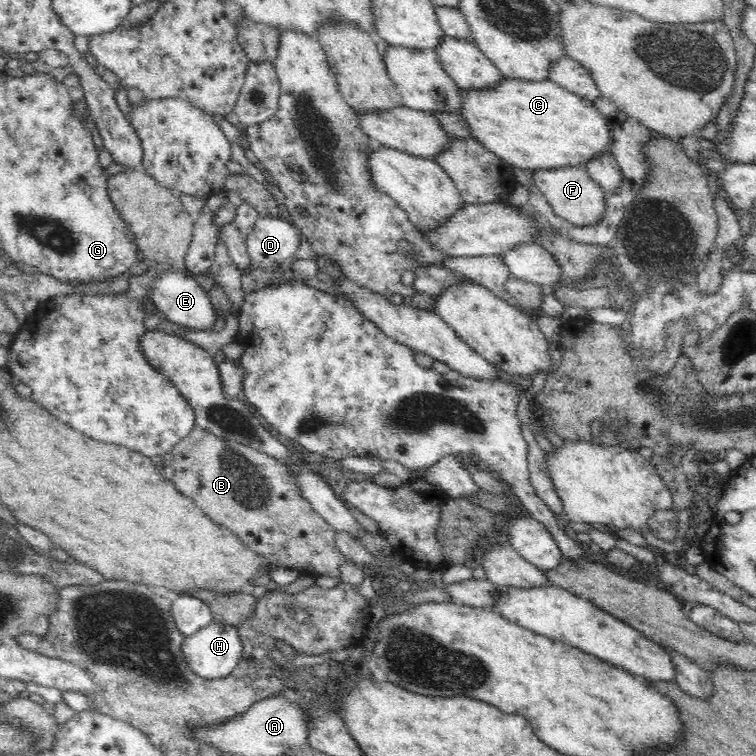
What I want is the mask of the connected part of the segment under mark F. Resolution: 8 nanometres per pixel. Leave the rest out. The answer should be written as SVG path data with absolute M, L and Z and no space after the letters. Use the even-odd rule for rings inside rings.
M584 166L536 169L532 174L531 182L540 189L555 214L567 220L568 226L595 225L603 219L607 207L605 190L588 174Z

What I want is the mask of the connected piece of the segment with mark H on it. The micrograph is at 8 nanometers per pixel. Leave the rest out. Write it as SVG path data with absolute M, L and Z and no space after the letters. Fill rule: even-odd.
M214 622L198 630L196 634L187 636L181 649L185 662L194 674L206 680L214 680L214 678L226 678L236 668L241 660L243 644L236 626Z

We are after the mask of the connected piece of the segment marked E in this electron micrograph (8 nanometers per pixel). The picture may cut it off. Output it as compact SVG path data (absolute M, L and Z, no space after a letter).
M170 269L159 274L151 289L149 300L152 306L159 312L164 312L168 320L196 331L212 329L219 311L214 310L212 300L208 297L208 291L204 290L197 278L188 276L184 271Z

